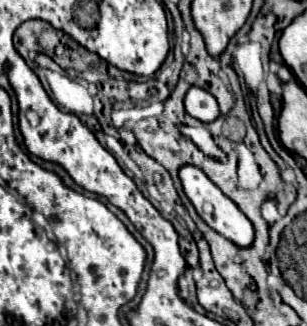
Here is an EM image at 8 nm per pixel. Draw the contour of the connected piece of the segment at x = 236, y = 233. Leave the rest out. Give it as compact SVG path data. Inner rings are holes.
M185 165L179 169L179 179L183 183L185 195L189 197L189 201L193 203L193 207L197 209L199 217L217 233L221 233L223 237L227 237L229 241L233 241L239 247L249 247L253 243L253 225L251 221L239 211L239 207L199 169L193 165Z

